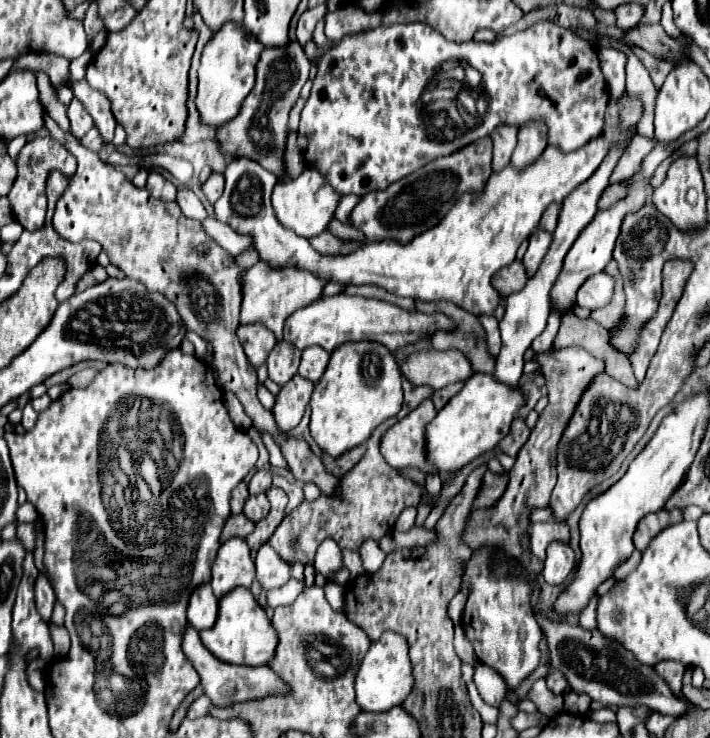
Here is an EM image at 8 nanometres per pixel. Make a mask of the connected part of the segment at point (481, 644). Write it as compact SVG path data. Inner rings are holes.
M488 547L474 551L464 569L462 581L470 583L472 591L462 613L462 627L474 647L478 661L498 671L504 677L508 689L516 691L540 663L538 645L542 631L534 621L534 613L530 609L530 585L514 575L508 575L506 565L496 565L496 569L490 571L488 551Z

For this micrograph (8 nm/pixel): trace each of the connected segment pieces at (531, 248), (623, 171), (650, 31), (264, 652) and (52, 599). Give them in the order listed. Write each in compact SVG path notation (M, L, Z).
M538 229L538 231L532 235L530 245L528 245L528 251L526 251L524 259L522 259L522 263L524 263L524 269L526 269L528 277L532 277L532 275L536 273L536 269L538 269L538 265L540 265L542 257L546 255L548 247L550 247L550 233L546 233L546 231L540 231L540 229Z
M638 135L632 139L632 145L624 151L624 155L620 157L618 165L614 167L612 175L610 175L610 185L620 183L624 179L630 179L634 173L638 173L646 153L650 153L650 149L654 149L654 141Z
M660 23L656 25L640 25L632 28L621 39L625 44L636 45L653 55L664 57L664 59L680 59L680 51L684 49L682 43L676 43L666 35Z
M234 589L228 595L224 595L218 603L218 619L212 629L200 631L202 643L206 649L222 661L230 661L234 665L264 665L268 667L274 659L274 649L278 645L278 633L272 627L266 611L254 601L254 595L250 589Z
M40 575L38 581L36 581L36 607L38 607L38 613L40 613L42 621L50 623L54 603L56 603L56 595L54 595L50 583L46 581L46 577Z

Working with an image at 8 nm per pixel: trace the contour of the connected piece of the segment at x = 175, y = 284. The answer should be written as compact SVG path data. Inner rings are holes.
M36 71L36 79L40 89L40 103L66 133L66 149L78 161L78 171L56 205L52 219L56 233L70 243L78 243L82 239L98 241L102 245L102 251L108 255L110 265L116 265L124 273L124 277L142 281L150 291L158 291L166 299L170 299L176 305L182 321L186 323L186 329L194 331L212 345L212 373L220 389L236 393L246 415L252 419L252 425L274 435L274 441L280 443L294 479L302 483L314 483L324 495L334 495L338 491L338 479L326 473L322 461L310 451L306 441L278 433L272 413L266 411L256 397L256 369L246 359L236 337L236 329L240 325L238 317L242 303L244 269L240 269L234 257L206 235L200 221L184 217L176 203L150 197L146 189L134 187L118 167L106 165L98 159L98 153L84 149L80 141L70 135L66 105L58 101L48 75L44 71Z

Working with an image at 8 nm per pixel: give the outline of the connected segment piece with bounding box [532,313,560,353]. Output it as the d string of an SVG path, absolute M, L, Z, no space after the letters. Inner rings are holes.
M550 313L550 319L548 319L548 325L546 329L534 339L532 343L532 349L534 353L544 353L548 349L552 349L552 343L554 343L554 337L558 333L558 327L560 327L560 317L558 313Z

